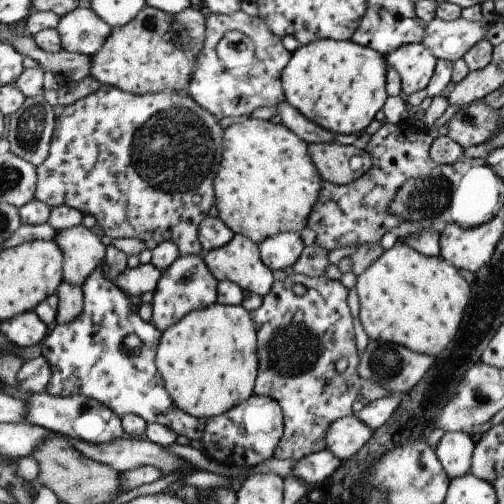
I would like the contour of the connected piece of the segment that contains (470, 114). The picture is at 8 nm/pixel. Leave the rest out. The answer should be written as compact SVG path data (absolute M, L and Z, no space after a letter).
M469 102L458 110L447 122L447 138L466 149L489 139L496 130L497 115L488 105Z

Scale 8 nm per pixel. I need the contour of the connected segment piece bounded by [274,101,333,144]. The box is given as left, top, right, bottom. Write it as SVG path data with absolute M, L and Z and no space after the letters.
M286 101L275 104L276 114L280 118L280 124L293 132L306 144L318 144L321 142L332 143L333 133L329 130L319 128L317 124L306 120L295 108L292 108Z

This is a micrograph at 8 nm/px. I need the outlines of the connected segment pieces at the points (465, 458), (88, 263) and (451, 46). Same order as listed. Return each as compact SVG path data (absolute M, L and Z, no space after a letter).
M451 432L444 433L433 450L439 465L451 480L468 473L473 448L473 440L468 434Z
M82 225L61 230L52 241L61 252L62 280L81 287L83 280L104 262L105 247Z
M434 17L423 30L421 44L435 59L455 61L462 58L473 44L484 40L489 25L484 20L471 22L458 17L443 21Z

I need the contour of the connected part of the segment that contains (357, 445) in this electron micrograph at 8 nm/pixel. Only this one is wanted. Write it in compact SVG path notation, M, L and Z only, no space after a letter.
M353 414L339 418L332 421L325 430L325 450L331 452L340 462L346 461L369 441L373 432Z

